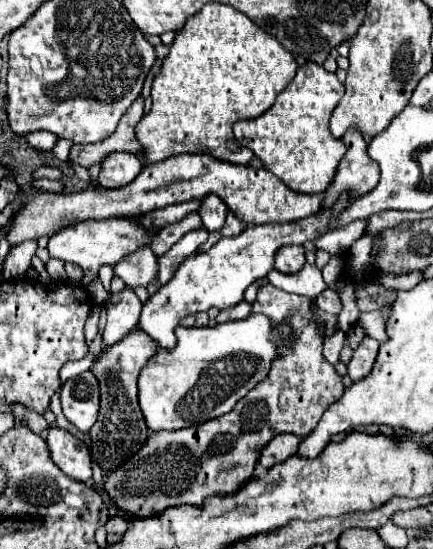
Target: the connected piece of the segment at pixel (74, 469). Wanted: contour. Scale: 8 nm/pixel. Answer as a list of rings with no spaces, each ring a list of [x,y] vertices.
[[[50,427],[46,443],[54,463],[68,477],[82,483],[92,479],[92,459],[88,457],[88,447],[84,445],[84,441],[80,441],[76,435],[72,435],[66,429]]]

